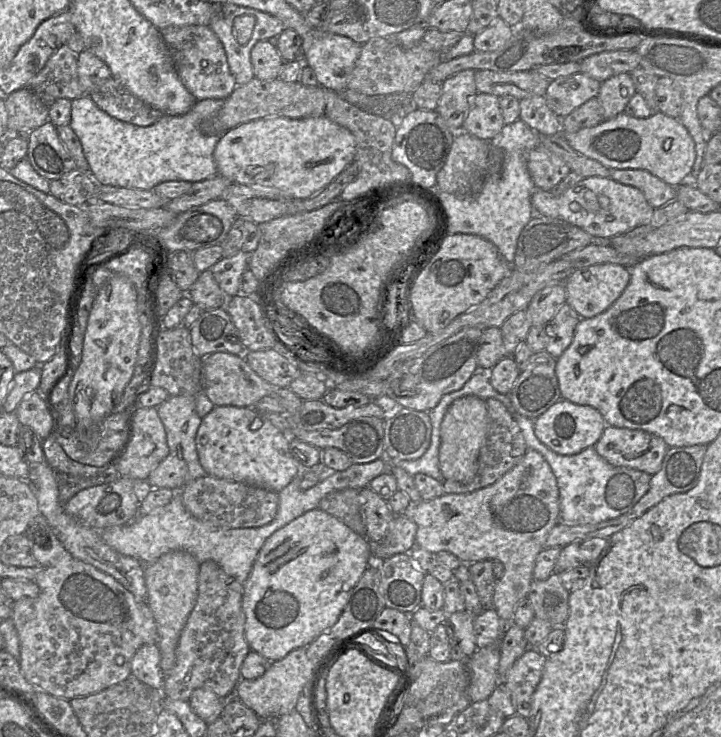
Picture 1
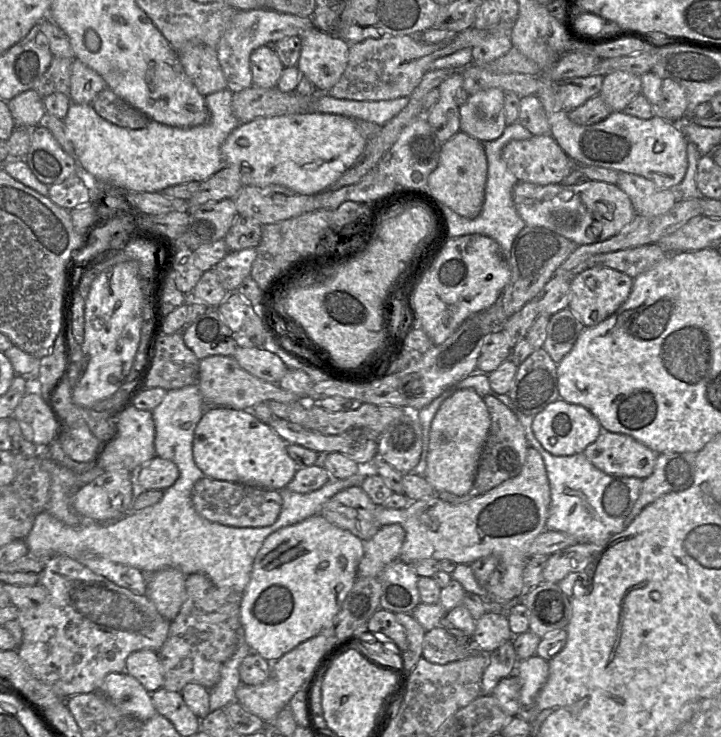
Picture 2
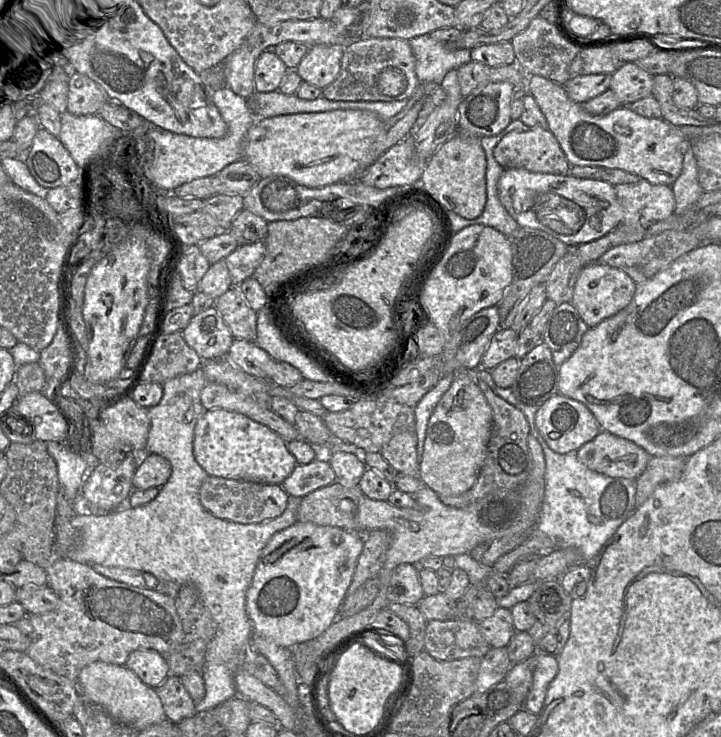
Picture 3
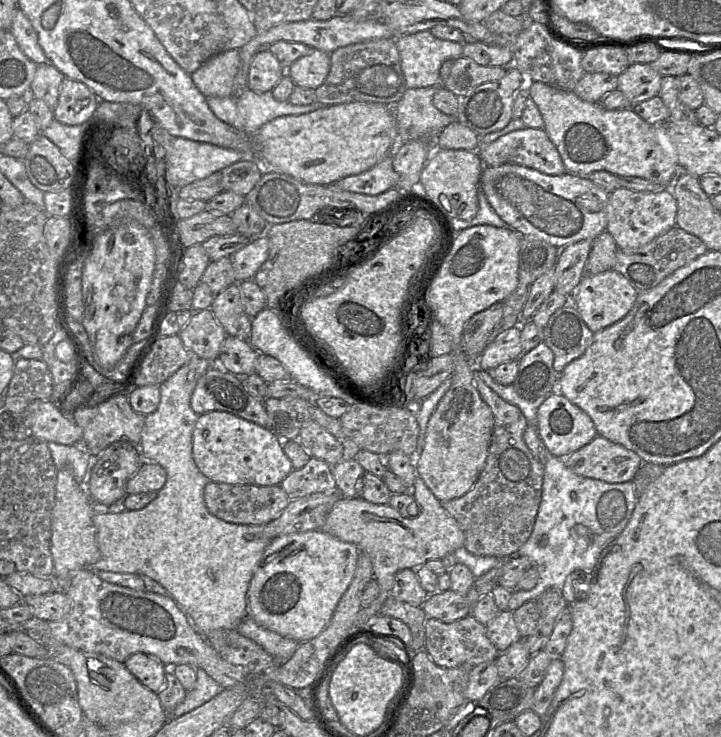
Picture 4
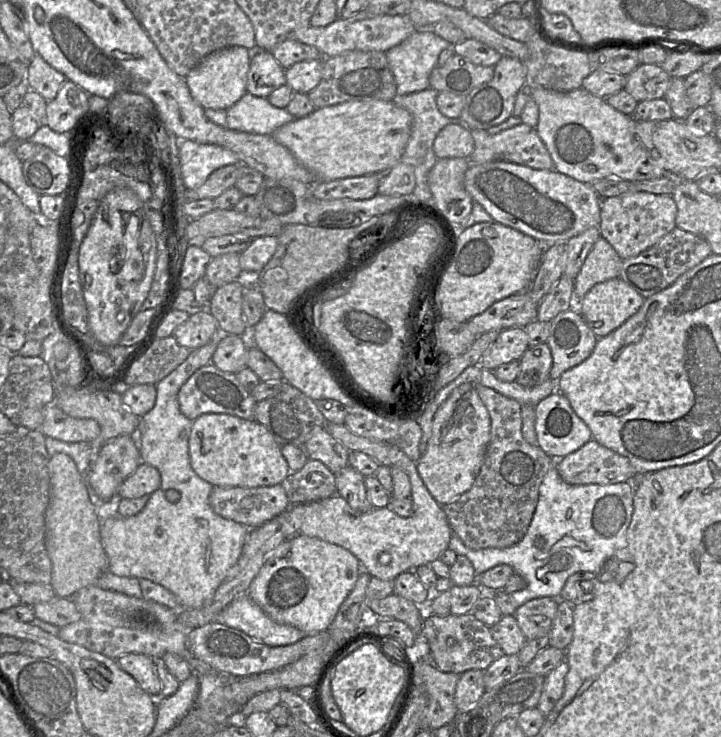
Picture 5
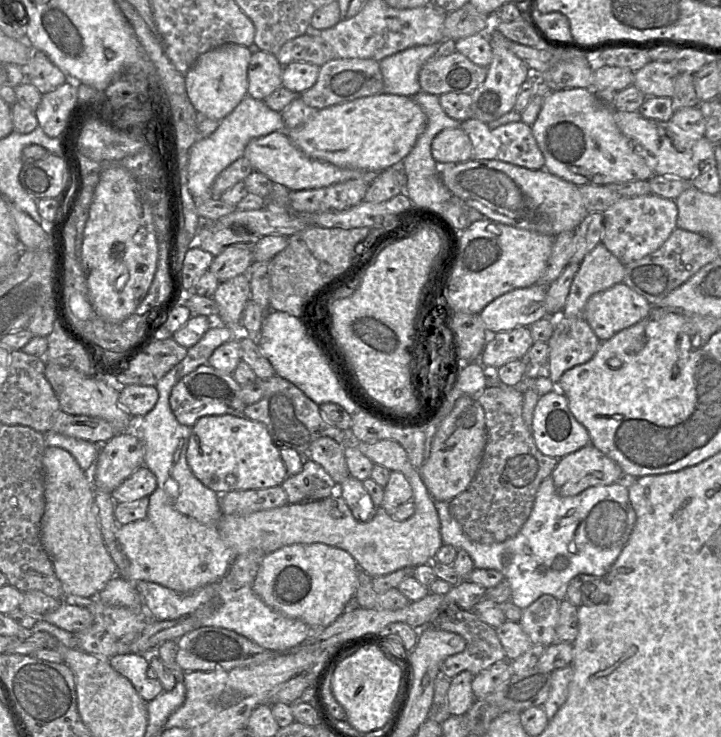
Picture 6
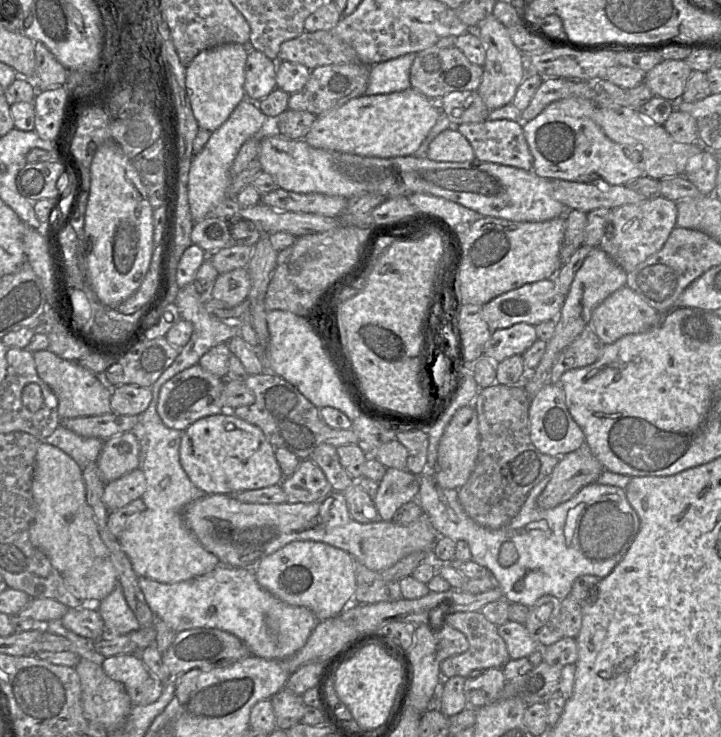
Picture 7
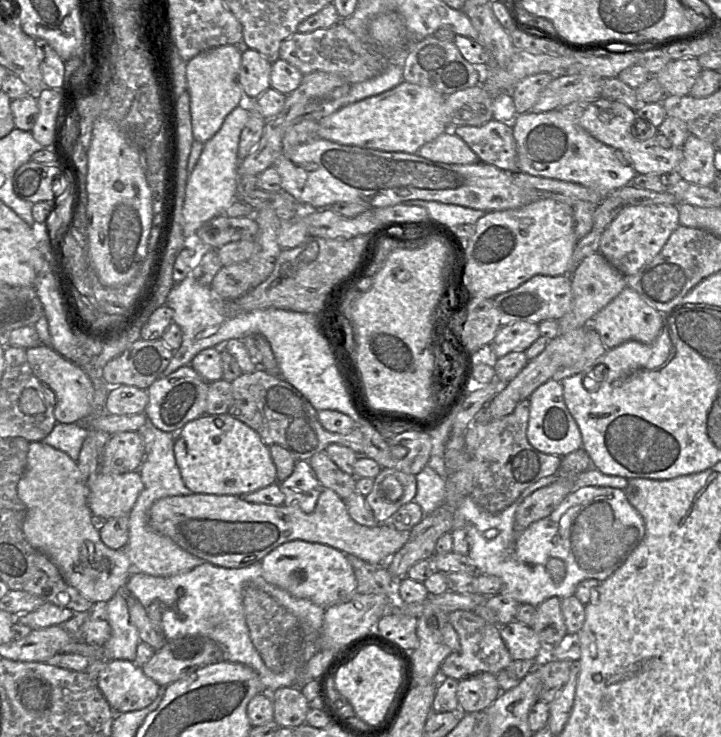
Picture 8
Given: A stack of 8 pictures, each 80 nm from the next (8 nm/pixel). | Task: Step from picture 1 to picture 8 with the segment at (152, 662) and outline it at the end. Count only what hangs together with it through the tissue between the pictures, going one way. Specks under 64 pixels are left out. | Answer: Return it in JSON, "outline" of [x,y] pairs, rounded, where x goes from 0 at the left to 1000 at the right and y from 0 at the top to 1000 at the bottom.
{"outline":[[[154,896],[146,898],[133,920],[133,929],[161,967],[194,963],[209,955],[221,939],[222,931],[202,917],[197,906],[178,896]]]}

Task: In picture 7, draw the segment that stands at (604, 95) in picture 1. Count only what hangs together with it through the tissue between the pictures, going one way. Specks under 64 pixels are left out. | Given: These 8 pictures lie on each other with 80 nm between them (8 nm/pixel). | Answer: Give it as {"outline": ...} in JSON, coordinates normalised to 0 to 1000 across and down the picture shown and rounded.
{"outline":[[[920,81],[895,99],[892,113],[907,130],[943,137],[960,94],[950,81]]]}

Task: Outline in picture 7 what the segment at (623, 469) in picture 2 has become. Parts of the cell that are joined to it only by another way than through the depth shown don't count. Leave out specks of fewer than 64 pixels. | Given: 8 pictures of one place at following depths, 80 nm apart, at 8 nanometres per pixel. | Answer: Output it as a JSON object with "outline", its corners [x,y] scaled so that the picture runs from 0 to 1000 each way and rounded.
{"outline":[[[813,607],[778,619],[763,646],[761,655],[743,678],[746,689],[753,692],[766,691],[788,680],[809,661],[828,654],[836,639],[836,631]]]}

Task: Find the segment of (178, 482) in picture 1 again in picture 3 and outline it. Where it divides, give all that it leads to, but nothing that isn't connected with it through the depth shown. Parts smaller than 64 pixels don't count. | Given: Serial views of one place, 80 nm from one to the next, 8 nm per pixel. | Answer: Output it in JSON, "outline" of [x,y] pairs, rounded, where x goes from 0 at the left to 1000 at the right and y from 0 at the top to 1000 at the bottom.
{"outline":[[[214,615],[198,616],[183,650],[184,661],[189,665],[222,662],[234,651],[237,639],[236,627],[227,620]]]}

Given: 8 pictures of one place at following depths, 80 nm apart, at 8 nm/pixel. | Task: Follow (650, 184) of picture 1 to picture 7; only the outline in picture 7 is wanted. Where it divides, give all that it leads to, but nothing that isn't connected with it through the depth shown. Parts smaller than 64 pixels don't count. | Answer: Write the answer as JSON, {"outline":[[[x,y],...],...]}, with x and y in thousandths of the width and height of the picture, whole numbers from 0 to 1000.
{"outline":[[[920,266],[897,269],[881,277],[870,277],[849,284],[847,296],[829,334],[871,370],[920,335],[931,313],[939,308],[939,293],[939,275]]]}

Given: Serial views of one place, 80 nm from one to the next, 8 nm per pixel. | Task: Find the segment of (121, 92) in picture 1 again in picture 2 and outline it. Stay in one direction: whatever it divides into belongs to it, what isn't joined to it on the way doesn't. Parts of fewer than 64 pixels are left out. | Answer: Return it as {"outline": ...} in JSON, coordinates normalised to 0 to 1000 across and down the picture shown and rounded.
{"outline":[[[150,118],[132,132],[128,142],[137,157],[171,174],[197,175],[208,166],[205,157],[182,144]]]}

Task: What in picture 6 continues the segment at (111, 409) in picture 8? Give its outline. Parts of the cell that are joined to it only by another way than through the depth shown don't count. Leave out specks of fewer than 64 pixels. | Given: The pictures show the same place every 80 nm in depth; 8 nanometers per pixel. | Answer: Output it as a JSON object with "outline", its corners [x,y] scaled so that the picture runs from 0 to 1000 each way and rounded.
{"outline":[[[175,522],[165,526],[165,550],[191,571],[212,555],[218,541],[215,524]]]}

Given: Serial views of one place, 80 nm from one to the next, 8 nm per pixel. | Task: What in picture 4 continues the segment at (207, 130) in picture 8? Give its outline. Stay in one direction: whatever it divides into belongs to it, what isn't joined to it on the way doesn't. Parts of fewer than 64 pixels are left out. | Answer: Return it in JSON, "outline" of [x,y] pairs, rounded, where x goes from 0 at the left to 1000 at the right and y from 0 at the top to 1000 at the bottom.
{"outline":[[[320,66],[294,76],[264,102],[286,133],[315,132],[327,128],[327,103],[333,88],[331,68]]]}

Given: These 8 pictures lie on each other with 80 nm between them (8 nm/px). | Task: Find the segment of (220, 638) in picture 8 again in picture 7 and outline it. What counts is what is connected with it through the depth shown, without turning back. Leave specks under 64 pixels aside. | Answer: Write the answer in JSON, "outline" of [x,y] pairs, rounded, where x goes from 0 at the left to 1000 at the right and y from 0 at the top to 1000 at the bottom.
{"outline":[[[304,767],[283,780],[239,792],[191,783],[191,794],[215,837],[243,859],[269,852],[300,852],[330,864],[348,889],[373,896],[393,896],[406,890],[424,874],[442,844],[427,825],[398,820],[363,798],[356,790],[352,771],[347,769]]]}

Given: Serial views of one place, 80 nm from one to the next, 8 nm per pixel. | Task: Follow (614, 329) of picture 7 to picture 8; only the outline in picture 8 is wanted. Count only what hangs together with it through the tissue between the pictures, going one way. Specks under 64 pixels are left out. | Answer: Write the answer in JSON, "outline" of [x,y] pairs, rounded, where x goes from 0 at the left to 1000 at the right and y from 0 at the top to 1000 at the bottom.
{"outline":[[[868,388],[850,407],[835,418],[820,436],[840,474],[859,469],[870,463],[903,467],[918,448],[918,426],[896,411],[886,399]]]}

